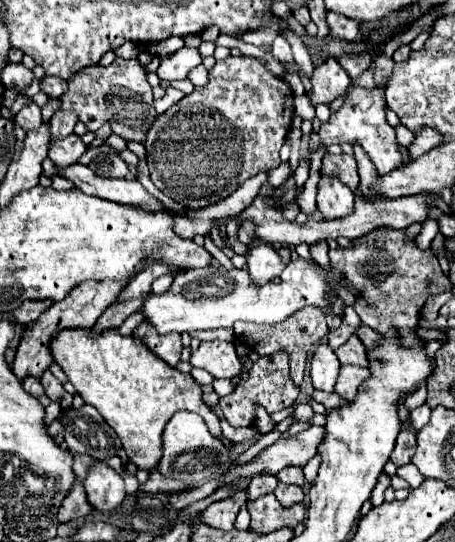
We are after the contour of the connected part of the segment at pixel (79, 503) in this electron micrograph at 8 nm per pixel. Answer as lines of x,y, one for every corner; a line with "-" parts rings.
77,480
77,484
73,484
73,492
69,492
69,496
63,500
57,518
59,522
69,522
75,518
85,518
89,512
91,512
91,506
87,504
83,484

